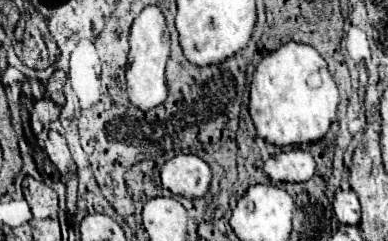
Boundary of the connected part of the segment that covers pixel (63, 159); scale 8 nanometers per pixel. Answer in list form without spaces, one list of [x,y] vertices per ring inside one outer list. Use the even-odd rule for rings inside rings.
[[[58,131],[48,133],[46,153],[48,153],[50,161],[62,173],[62,179],[66,183],[66,211],[68,211],[68,219],[72,221],[76,214],[78,177],[76,177],[76,165],[72,161],[70,151],[68,151],[66,139]]]

